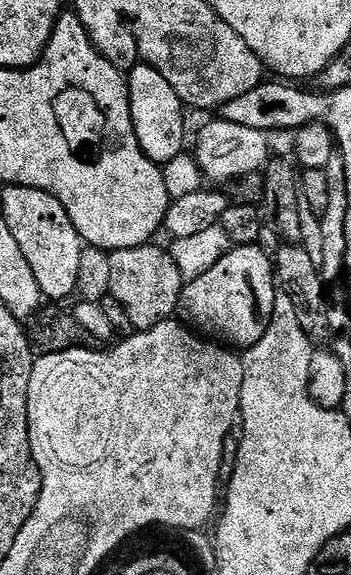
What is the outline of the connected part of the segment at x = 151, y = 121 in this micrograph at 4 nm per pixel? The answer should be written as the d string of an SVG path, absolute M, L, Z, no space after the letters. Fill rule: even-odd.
M139 64L129 71L130 115L134 121L136 140L140 148L152 161L165 164L168 160L176 160L187 149L186 146L186 114L180 96L176 96L176 88L156 72L156 68Z

